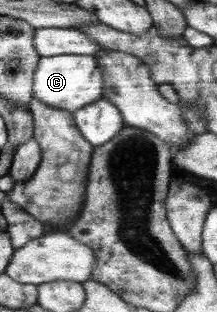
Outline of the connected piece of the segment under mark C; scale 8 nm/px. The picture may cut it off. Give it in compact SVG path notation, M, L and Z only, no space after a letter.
M92 55L42 57L34 75L34 98L69 112L78 111L81 107L102 98L104 89L103 69Z

